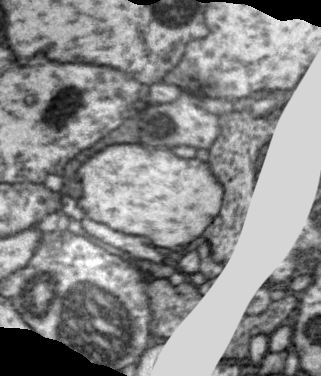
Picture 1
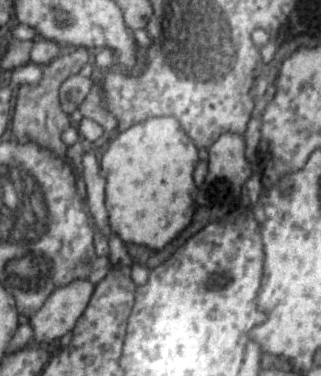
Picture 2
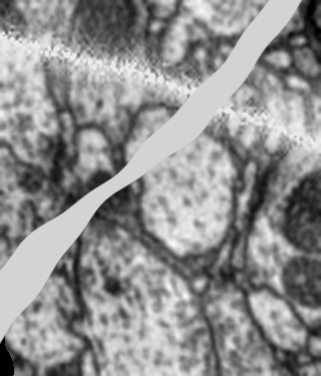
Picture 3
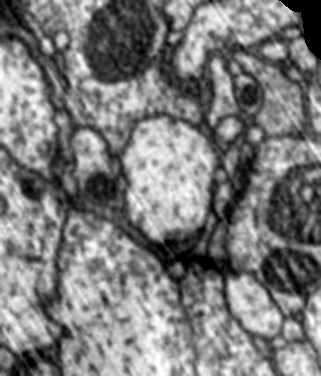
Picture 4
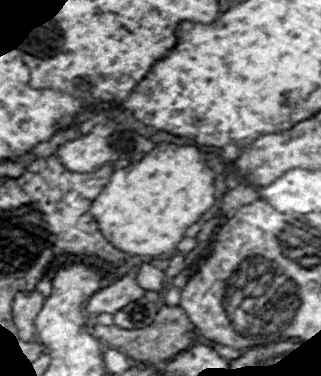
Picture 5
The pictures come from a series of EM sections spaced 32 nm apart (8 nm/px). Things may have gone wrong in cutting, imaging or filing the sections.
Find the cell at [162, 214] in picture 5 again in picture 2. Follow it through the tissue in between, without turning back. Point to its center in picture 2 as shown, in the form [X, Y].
[149, 191]

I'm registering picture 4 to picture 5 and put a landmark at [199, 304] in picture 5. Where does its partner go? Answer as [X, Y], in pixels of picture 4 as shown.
[277, 151]

